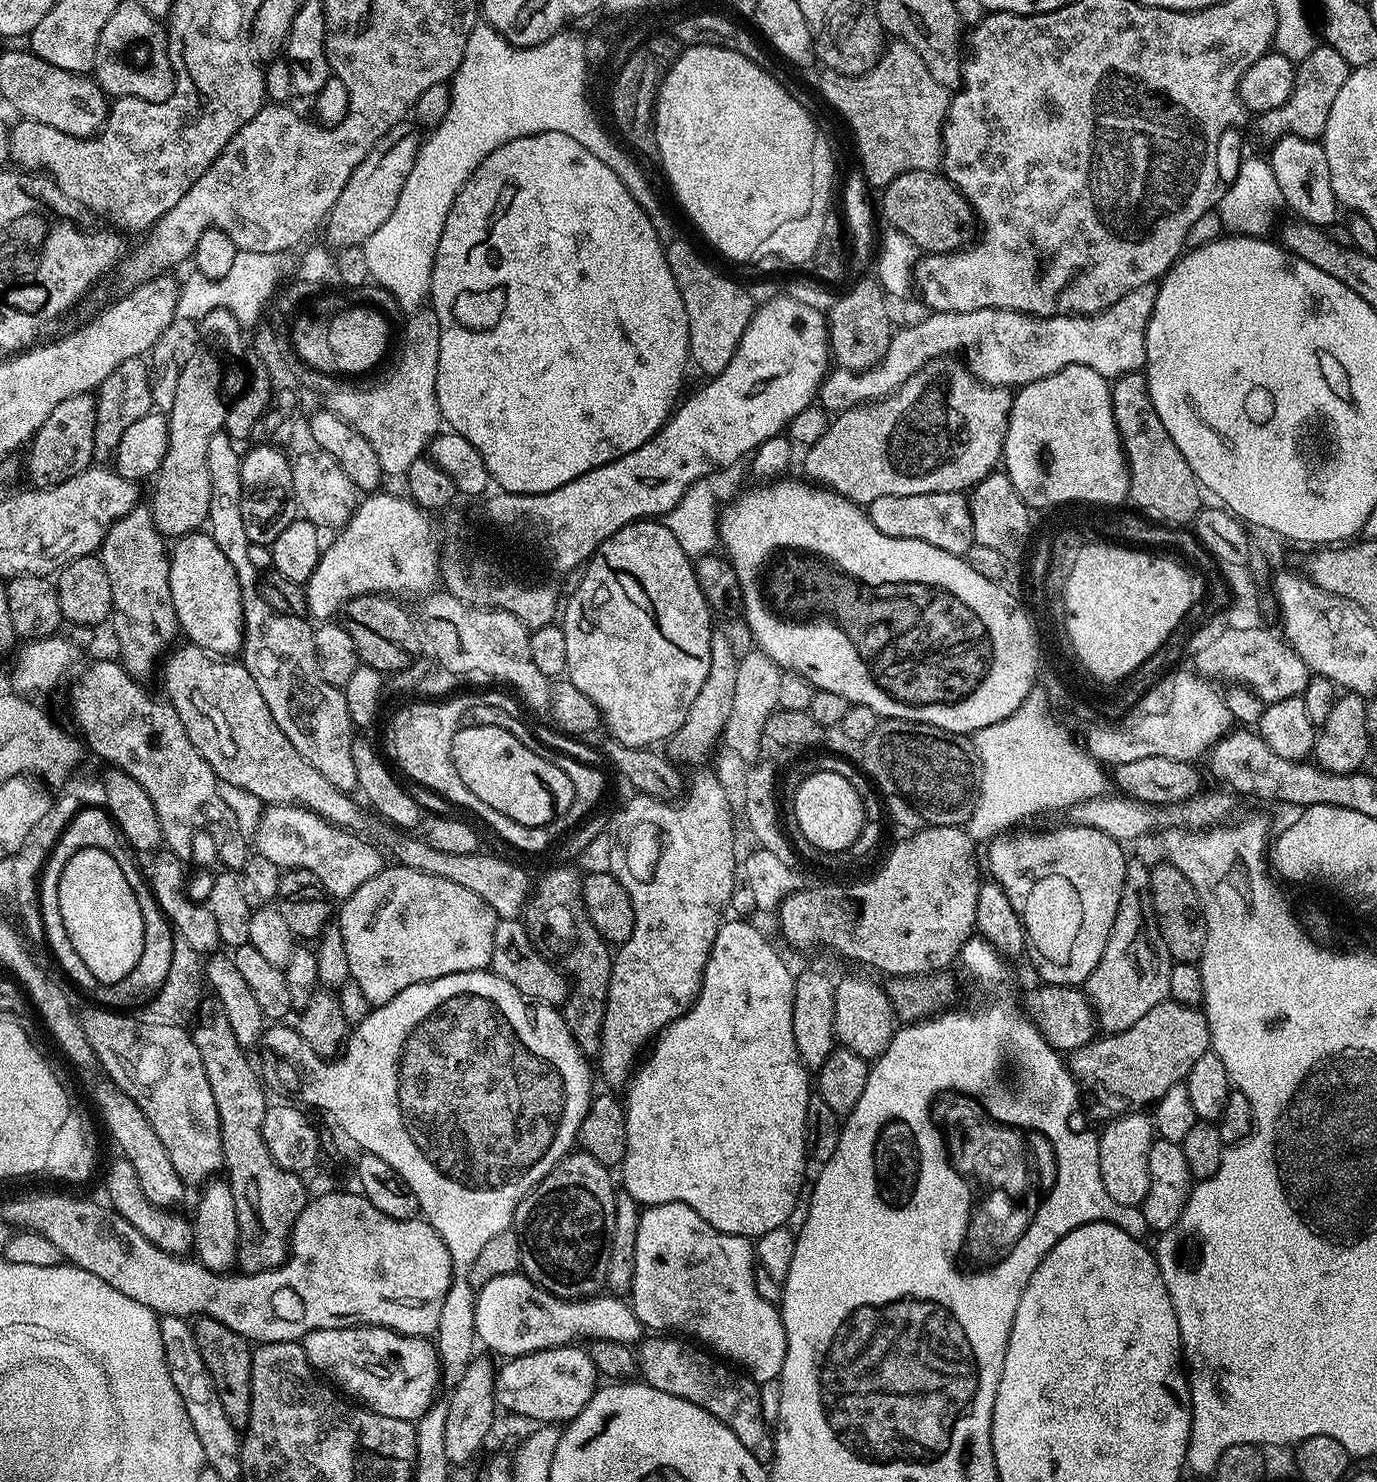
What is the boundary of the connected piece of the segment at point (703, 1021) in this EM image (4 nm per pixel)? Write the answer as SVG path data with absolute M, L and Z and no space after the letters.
M733 918L734 920L721 923L716 941L712 947L710 958L706 962L706 970L704 971L704 980L700 983L700 992L696 995L696 1000L687 1012L681 1014L673 1024L668 1025L659 1036L656 1037L651 1045L650 1051L643 1057L642 1063L637 1067L630 1083L627 1085L628 1100L626 1099L626 1154L624 1155L624 1163L622 1171L624 1171L623 1191L630 1193L641 1206L651 1206L653 1204L685 1204L690 1206L690 1210L694 1210L706 1222L710 1222L710 1226L714 1226L714 1230L725 1232L726 1234L734 1234L735 1236L747 1236L755 1238L766 1234L766 1230L778 1230L785 1227L790 1212L795 1207L796 1199L799 1192L806 1186L804 1180L804 1163L809 1163L810 1157L808 1147L806 1146L806 1106L810 1095L810 1072L805 1068L803 1062L800 1061L798 1054L798 1046L794 1046L794 972L788 969L788 964L782 957L776 953L776 948L755 928L752 924L747 924L748 920L744 918Z

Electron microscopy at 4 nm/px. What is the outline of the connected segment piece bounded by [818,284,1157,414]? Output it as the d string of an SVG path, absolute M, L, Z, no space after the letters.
M1156 284L1138 286L1103 312L1071 316L1026 316L1023 312L970 310L969 312L932 312L917 324L893 331L886 354L873 368L851 372L833 367L820 383L818 404L839 414L897 392L911 376L934 360L964 352L963 359L973 376L996 388L1015 389L1046 378L1066 366L1090 366L1105 378L1139 372L1146 364L1146 330L1156 301Z

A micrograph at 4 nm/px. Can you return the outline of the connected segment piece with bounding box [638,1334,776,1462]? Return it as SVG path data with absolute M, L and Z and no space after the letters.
M652 1334L639 1341L638 1372L643 1383L666 1390L666 1394L686 1398L694 1402L694 1406L702 1406L702 1410L721 1420L736 1435L738 1442L742 1442L742 1446L754 1454L754 1458L761 1462L771 1461L776 1441L769 1421L763 1416L761 1385L751 1376L729 1366L711 1351L672 1334Z

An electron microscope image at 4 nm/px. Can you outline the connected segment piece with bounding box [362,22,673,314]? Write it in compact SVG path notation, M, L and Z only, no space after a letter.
M487 22L477 23L470 34L466 50L462 54L462 62L450 81L452 97L450 108L446 110L446 118L442 118L442 122L435 125L433 132L436 133L421 143L420 152L414 162L414 170L410 170L410 178L406 178L402 194L398 194L398 206L394 206L394 214L390 214L390 218L386 218L386 222L382 222L382 226L378 226L378 230L374 230L374 234L370 234L370 238L362 245L366 262L370 266L371 279L377 280L396 299L397 306L404 311L404 314L415 314L429 303L434 258L438 254L442 226L446 226L446 218L450 214L454 198L458 198L462 186L468 181L470 174L474 174L477 166L487 156L494 154L498 146L514 138L543 132L570 134L574 142L586 146L586 150L590 150L590 154L594 154L598 162L606 162L606 166L610 166L610 170L614 170L614 174L620 176L620 181L632 192L644 211L651 215L652 223L656 225L661 237L668 238L673 235L672 224L664 217L663 210L656 208L655 202L652 201L652 192L648 189L639 166L616 145L617 137L615 135L612 137L596 121L596 116L588 105L588 96L584 93L585 37L575 36L568 31L572 30L561 30L546 42L529 48L516 48L515 45L509 44L508 40L495 32Z

